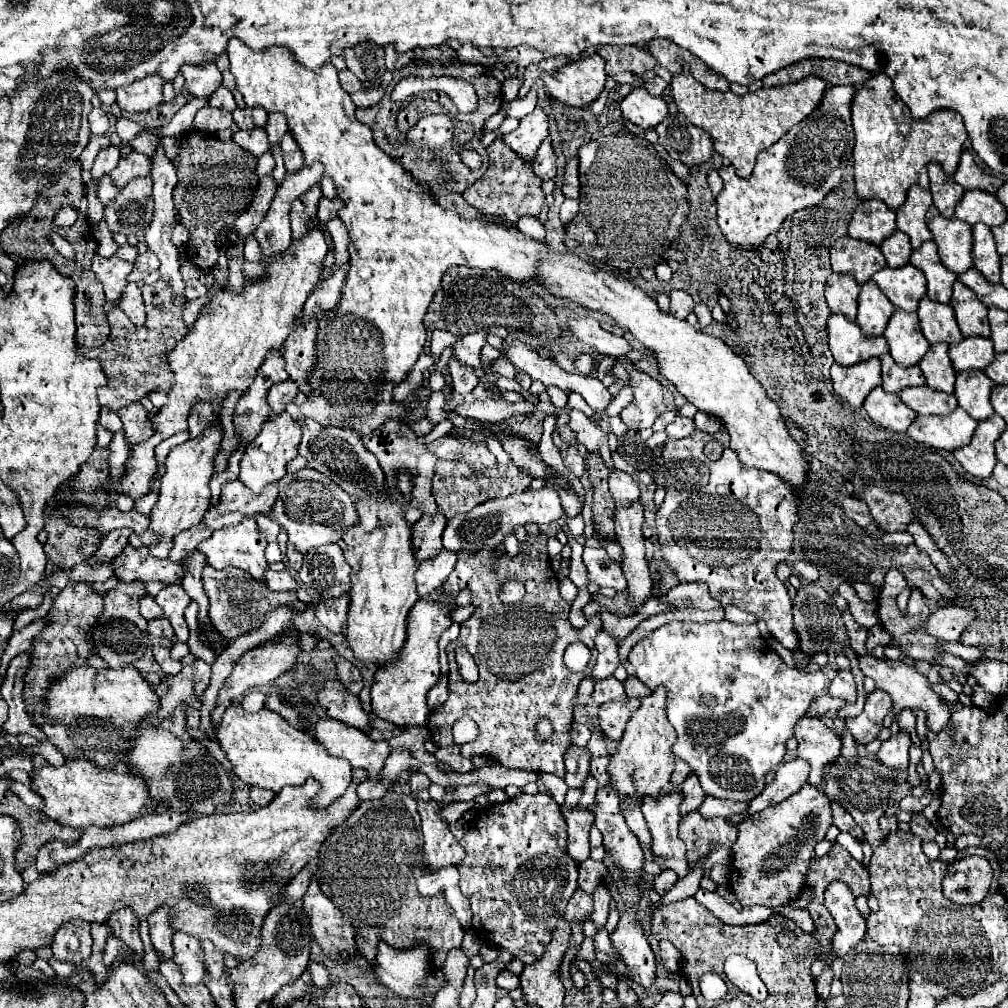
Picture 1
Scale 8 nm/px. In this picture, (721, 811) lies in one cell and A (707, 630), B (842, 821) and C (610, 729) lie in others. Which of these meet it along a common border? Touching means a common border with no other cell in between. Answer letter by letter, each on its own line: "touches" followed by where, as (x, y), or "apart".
A: touches (726, 798)
B: apart
C: apart

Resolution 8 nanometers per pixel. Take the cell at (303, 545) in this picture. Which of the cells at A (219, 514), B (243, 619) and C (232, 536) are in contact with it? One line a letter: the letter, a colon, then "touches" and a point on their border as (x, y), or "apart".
A: touches (275, 499)
B: apart
C: apart

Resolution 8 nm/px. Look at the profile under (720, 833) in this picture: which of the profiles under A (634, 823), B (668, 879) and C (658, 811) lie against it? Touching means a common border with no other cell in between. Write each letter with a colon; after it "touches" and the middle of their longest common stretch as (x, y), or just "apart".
A: apart
B: apart
C: touches (682, 841)

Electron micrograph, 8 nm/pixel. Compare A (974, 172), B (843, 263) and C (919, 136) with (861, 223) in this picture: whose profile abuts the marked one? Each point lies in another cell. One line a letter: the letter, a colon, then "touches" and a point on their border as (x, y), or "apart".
A: apart
B: touches (863, 240)
C: touches (882, 201)

